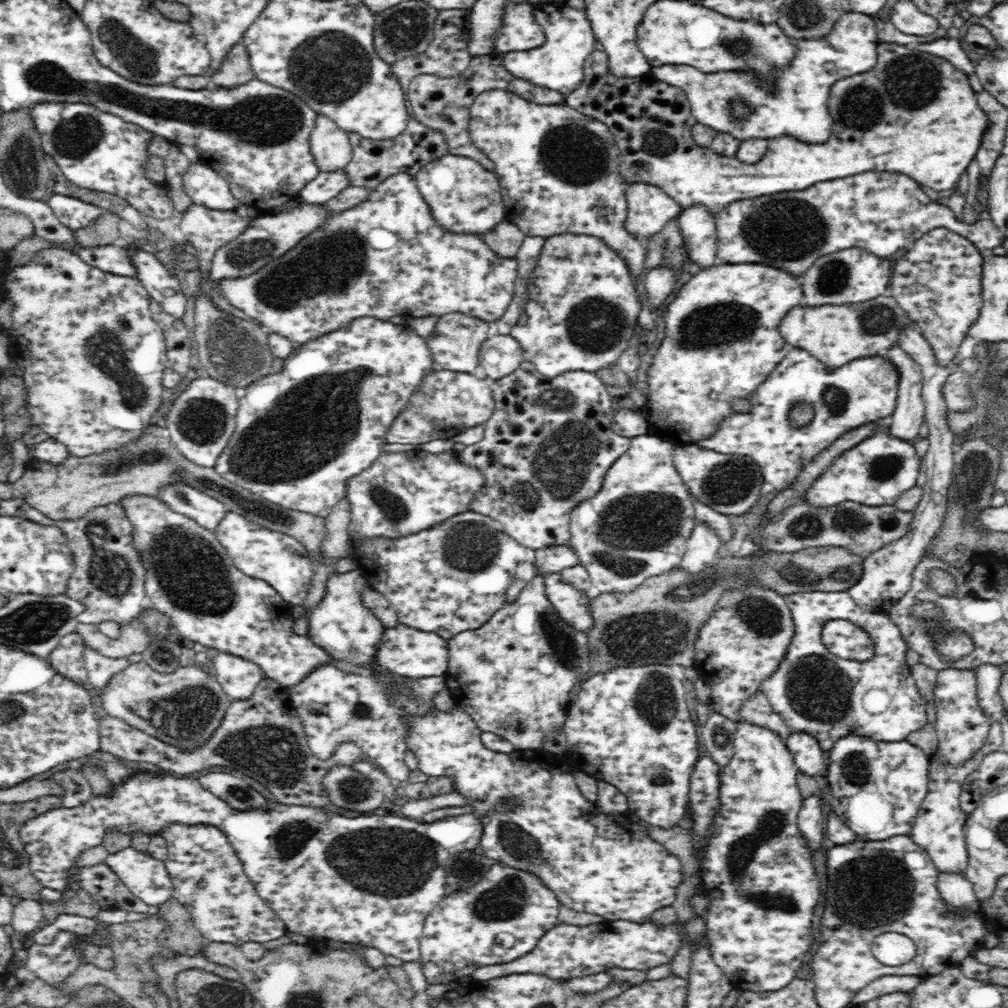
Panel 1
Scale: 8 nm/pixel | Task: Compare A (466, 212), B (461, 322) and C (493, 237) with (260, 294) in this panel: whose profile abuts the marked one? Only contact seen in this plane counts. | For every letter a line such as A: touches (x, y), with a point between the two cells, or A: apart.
A: touches (435, 218)
B: touches (465, 313)
C: touches (493, 250)

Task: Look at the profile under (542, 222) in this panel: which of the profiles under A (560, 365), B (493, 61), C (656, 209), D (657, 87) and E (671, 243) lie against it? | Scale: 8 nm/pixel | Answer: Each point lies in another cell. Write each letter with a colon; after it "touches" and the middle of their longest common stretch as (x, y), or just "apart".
A: touches (605, 244)
B: touches (501, 89)
C: touches (626, 216)
D: touches (611, 133)
E: touches (643, 255)

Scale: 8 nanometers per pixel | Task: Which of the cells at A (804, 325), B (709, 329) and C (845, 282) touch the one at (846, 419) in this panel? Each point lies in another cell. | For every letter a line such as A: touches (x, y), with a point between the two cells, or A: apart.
A: touches (836, 367)
B: touches (768, 373)
C: apart

